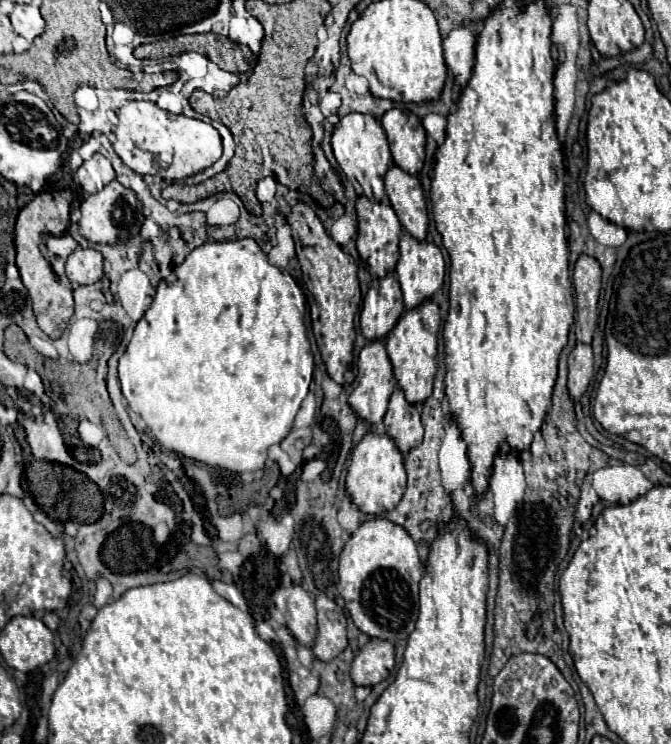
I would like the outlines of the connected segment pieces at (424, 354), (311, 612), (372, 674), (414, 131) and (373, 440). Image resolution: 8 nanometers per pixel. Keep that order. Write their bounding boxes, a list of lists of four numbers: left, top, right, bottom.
[[385,301,439,405],[271,583,317,647],[351,639,395,687],[381,109,425,175],[345,433,407,517]]

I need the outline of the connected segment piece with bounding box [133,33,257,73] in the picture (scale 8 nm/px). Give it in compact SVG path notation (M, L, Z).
M215 33L179 35L157 43L139 45L133 55L137 59L159 59L159 57L175 57L185 51L201 53L209 57L215 65L231 73L247 73L257 65L257 55L251 53L247 45L237 45L227 37Z

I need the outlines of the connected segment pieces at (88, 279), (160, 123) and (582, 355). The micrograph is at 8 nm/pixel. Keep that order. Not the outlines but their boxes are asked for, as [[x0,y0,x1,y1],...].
[[67,249,103,285],[113,101,221,181],[567,343,593,399]]

